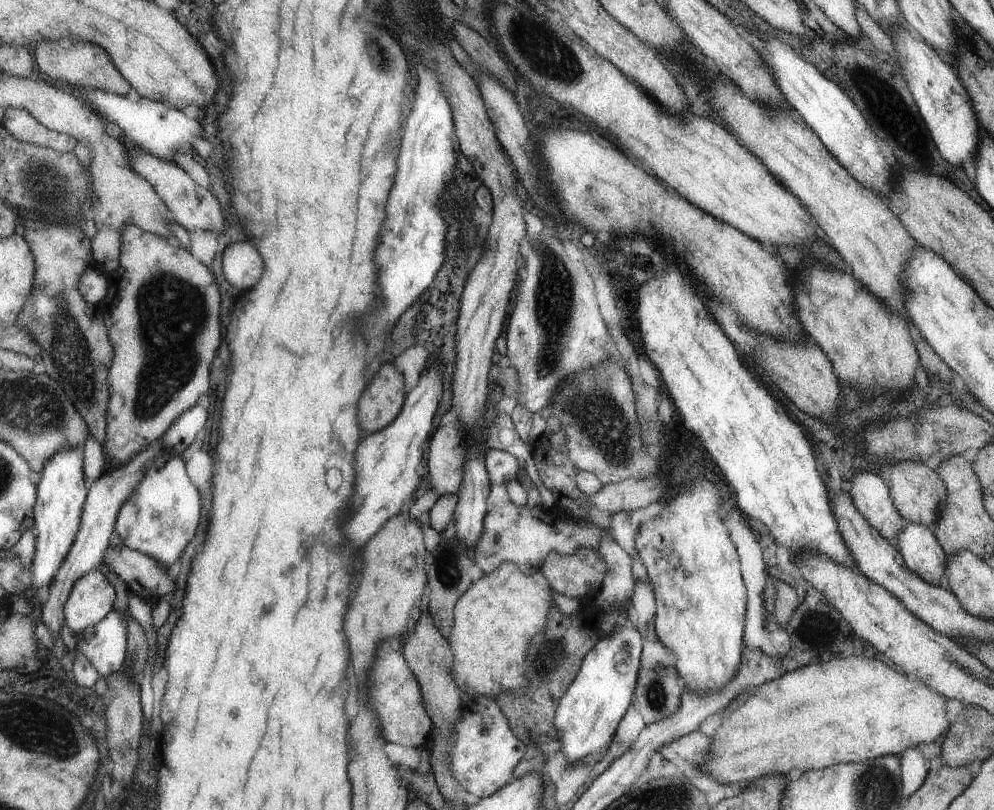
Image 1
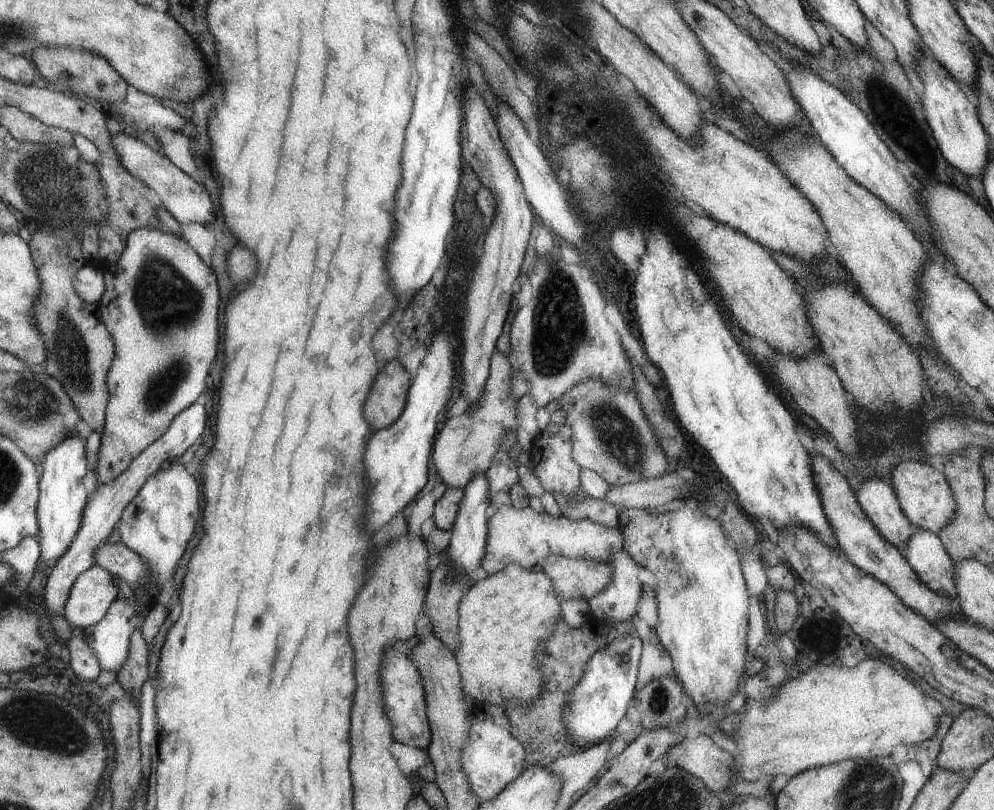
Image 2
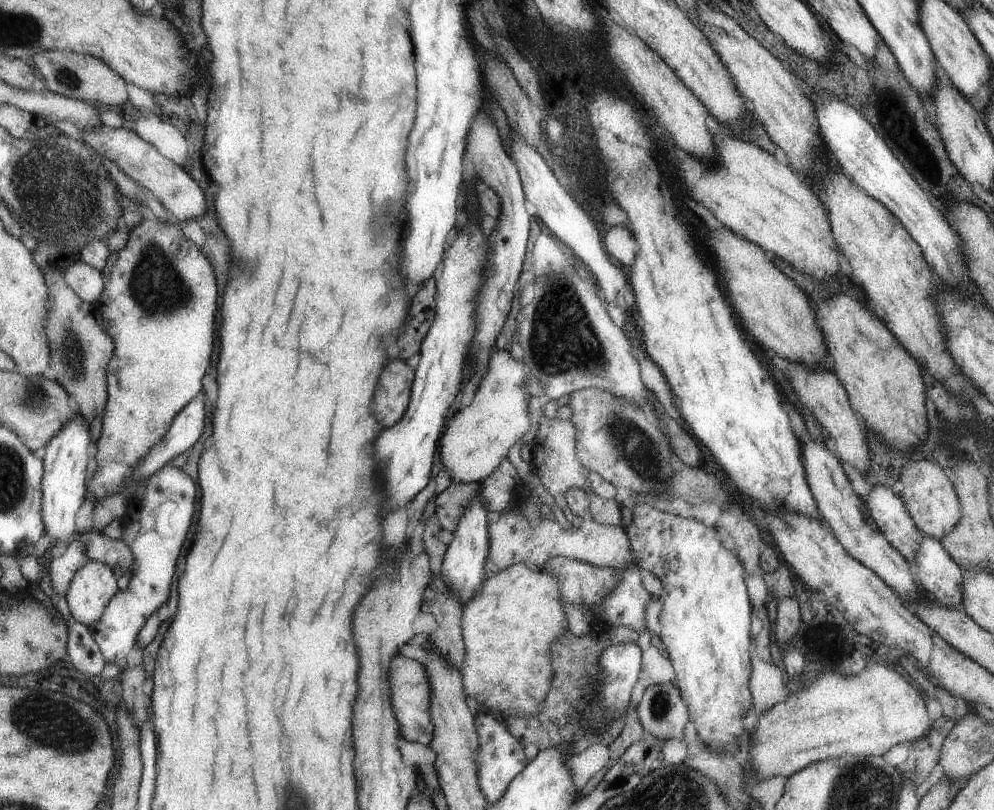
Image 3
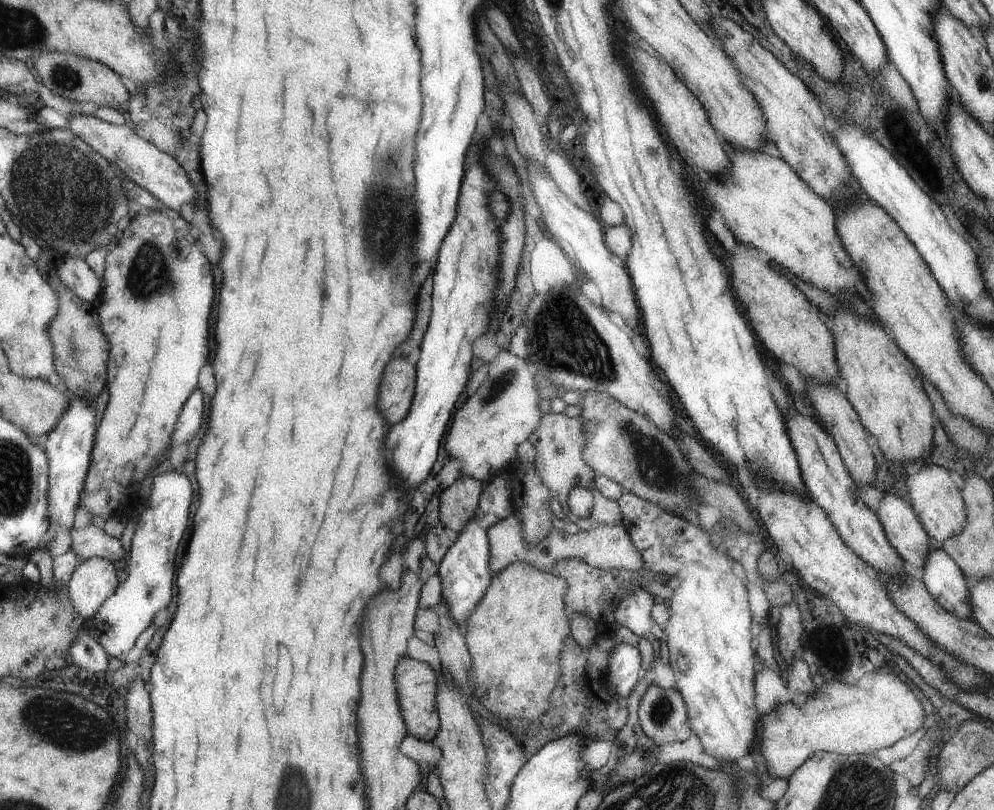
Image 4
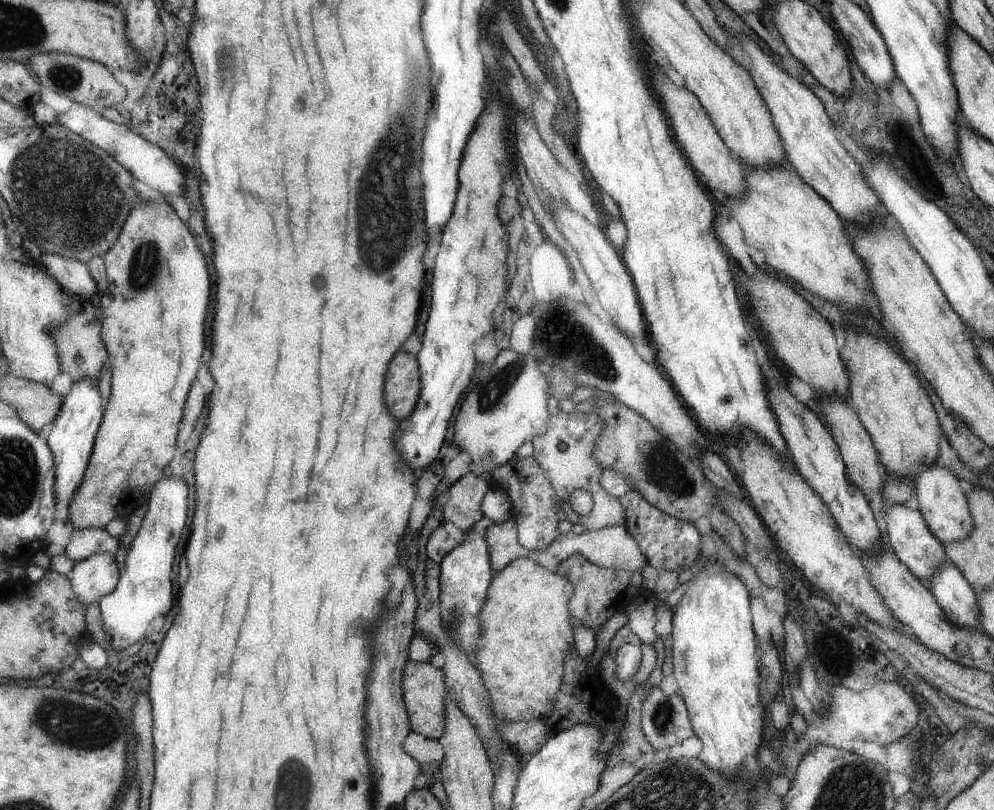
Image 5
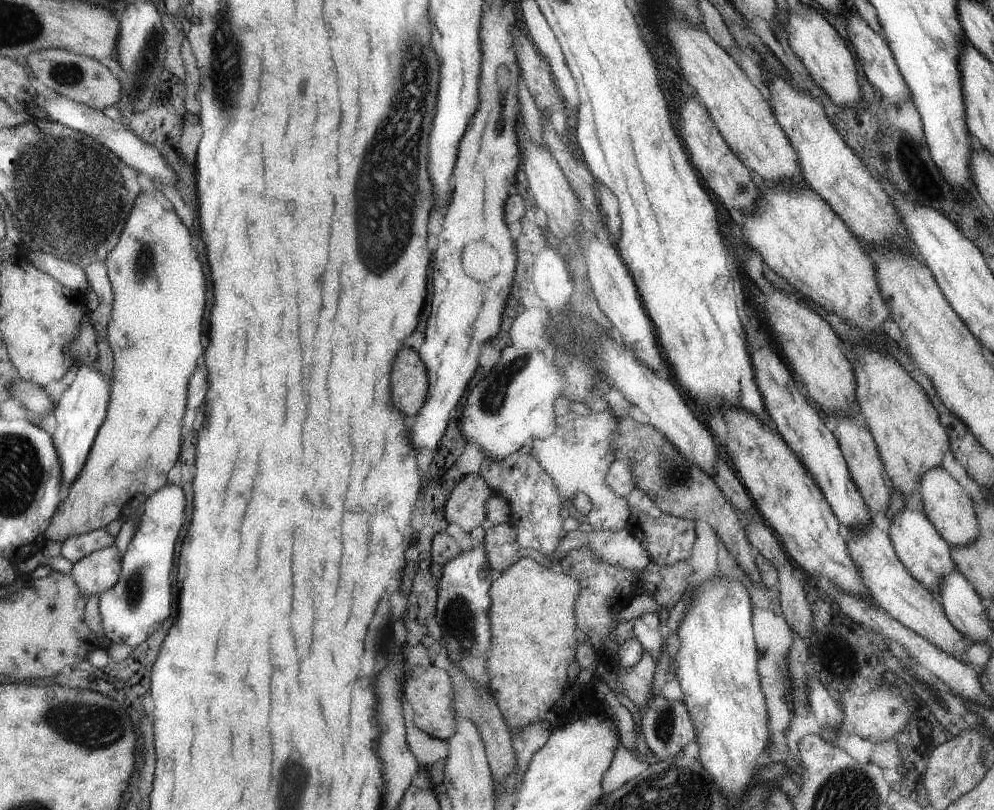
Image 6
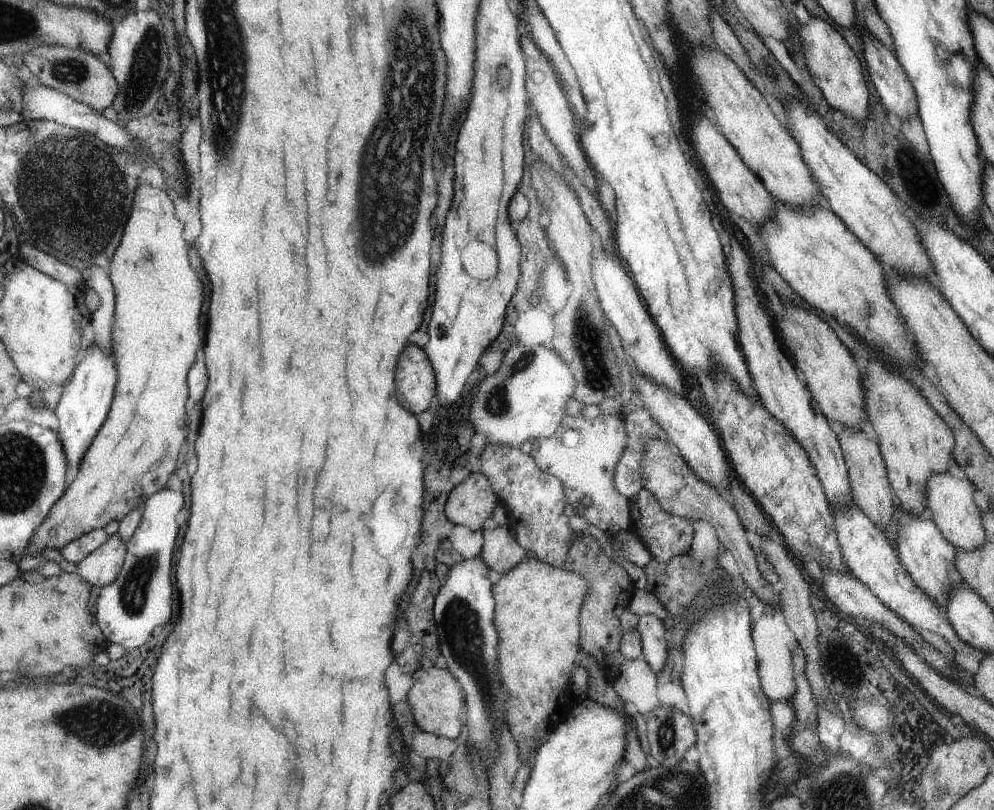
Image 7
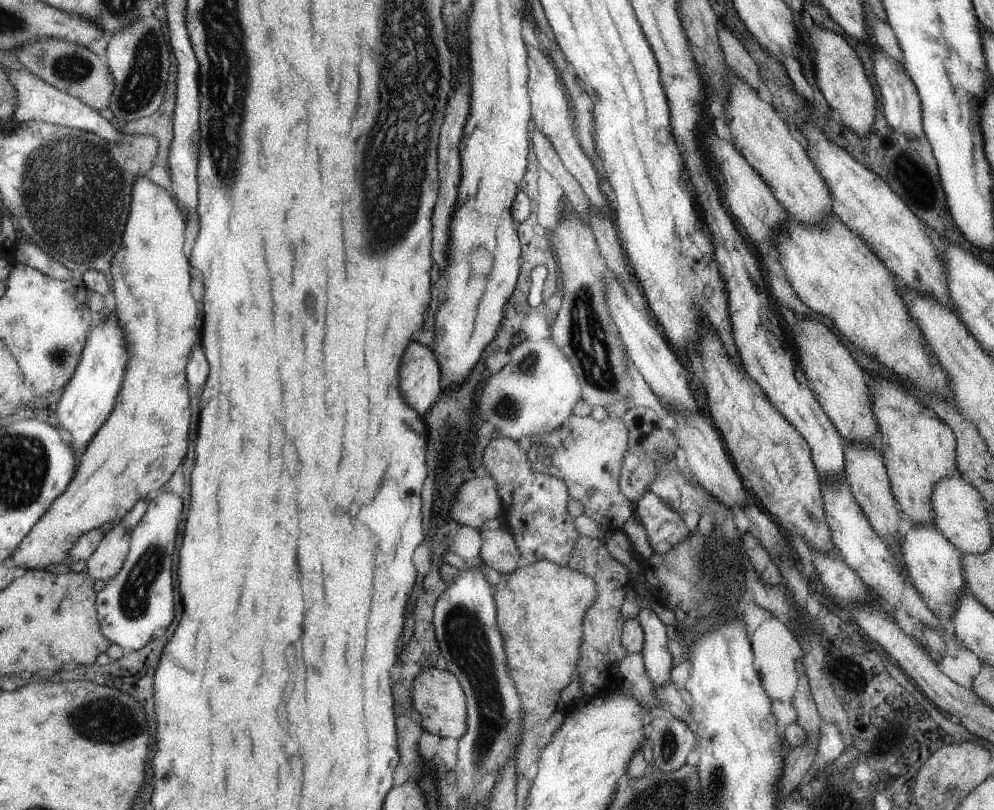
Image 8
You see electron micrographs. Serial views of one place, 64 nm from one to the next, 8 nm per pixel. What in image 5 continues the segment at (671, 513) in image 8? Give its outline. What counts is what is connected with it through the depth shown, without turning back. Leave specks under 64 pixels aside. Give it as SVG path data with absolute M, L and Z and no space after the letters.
M629 489L623 496L618 498L619 503L624 509L625 513L625 522L623 526L625 531L627 531L637 542L639 550L643 553L647 560L647 565L652 566L656 569L667 570L677 570L682 573L683 577L693 578L691 579L691 585L688 585L685 588L685 592L677 603L674 605L675 610L673 610L673 616L671 619L671 660L672 660L672 675L676 680L679 688L679 695L681 700L683 700L684 705L686 706L686 711L690 720L691 728L694 730L694 735L701 741L702 748L699 751L697 759L699 762L704 763L709 770L713 772L721 772L723 776L729 776L729 778L740 778L737 774L742 774L742 762L747 756L757 757L755 755L755 750L761 742L761 702L759 702L759 674L757 674L757 656L755 656L755 638L753 638L753 630L751 630L751 615L749 614L749 596L747 596L747 590L745 586L741 584L739 578L731 576L731 573L727 570L724 570L722 566L718 565L717 572L707 572L703 566L697 568L697 572L691 573L688 569L699 560L701 556L701 550L699 550L699 544L701 544L701 534L697 532L697 529L694 527L694 524L690 521L682 521L681 519L673 518L664 512L661 512L657 507L654 507L652 504L649 504L646 500L641 498L639 492L633 489Z

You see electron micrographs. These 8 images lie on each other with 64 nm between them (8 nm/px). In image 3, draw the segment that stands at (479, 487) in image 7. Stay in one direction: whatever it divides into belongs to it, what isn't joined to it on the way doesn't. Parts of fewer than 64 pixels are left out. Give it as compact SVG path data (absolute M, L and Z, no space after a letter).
M451 482L435 498L435 512L441 529L453 533L467 504L477 494L477 484Z

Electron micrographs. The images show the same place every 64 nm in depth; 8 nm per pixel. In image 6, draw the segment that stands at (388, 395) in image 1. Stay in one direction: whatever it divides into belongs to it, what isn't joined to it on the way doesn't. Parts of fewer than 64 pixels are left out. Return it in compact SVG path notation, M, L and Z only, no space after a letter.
M405 348L397 354L397 366L393 366L393 406L401 414L415 414L427 401L427 372L421 358Z

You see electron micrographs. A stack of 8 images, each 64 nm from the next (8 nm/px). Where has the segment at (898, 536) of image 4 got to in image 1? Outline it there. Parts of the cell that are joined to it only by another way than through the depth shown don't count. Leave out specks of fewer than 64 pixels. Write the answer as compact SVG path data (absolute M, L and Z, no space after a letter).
M857 472L851 476L850 482L847 494L856 510L879 534L894 544L906 520L896 510L886 480L871 472Z

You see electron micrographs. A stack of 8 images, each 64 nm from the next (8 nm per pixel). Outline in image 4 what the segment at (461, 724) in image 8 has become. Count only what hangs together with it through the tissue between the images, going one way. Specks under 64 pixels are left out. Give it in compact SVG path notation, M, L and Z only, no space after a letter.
M403 657L396 666L396 692L401 715L407 726L407 734L415 736L423 742L430 742L436 737L440 728L440 716L436 708L438 692L438 674L425 662L417 662Z

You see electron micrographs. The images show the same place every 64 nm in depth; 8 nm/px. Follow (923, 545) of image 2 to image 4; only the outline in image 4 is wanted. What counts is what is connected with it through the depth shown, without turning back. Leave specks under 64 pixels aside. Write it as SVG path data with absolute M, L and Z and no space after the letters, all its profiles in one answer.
M933 547L928 564L921 570L921 580L932 597L955 618L972 618L969 581L963 571L939 547Z

